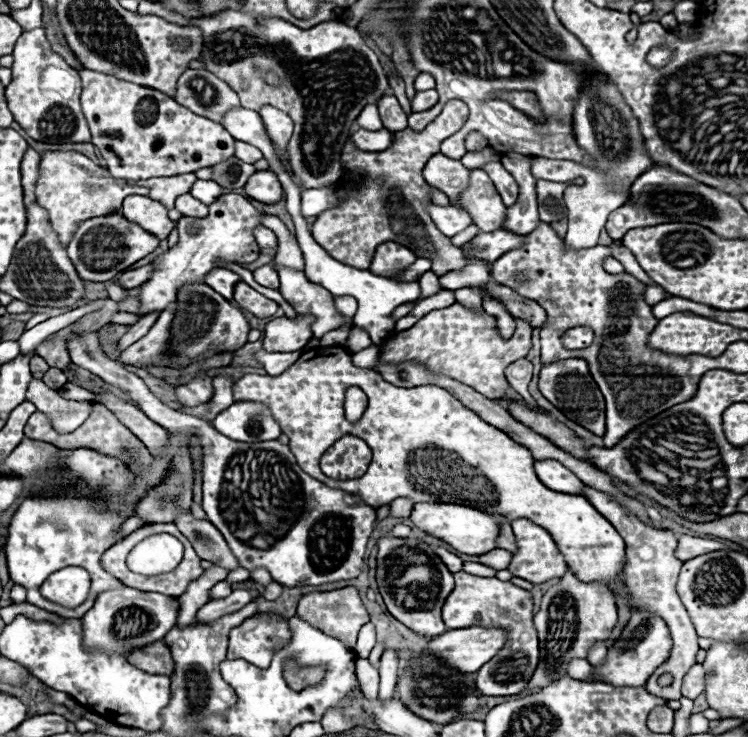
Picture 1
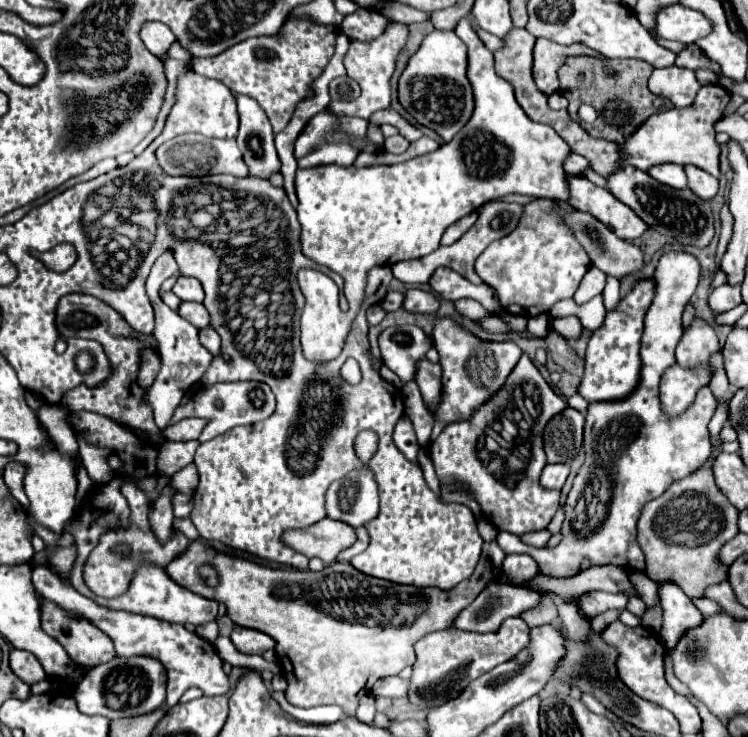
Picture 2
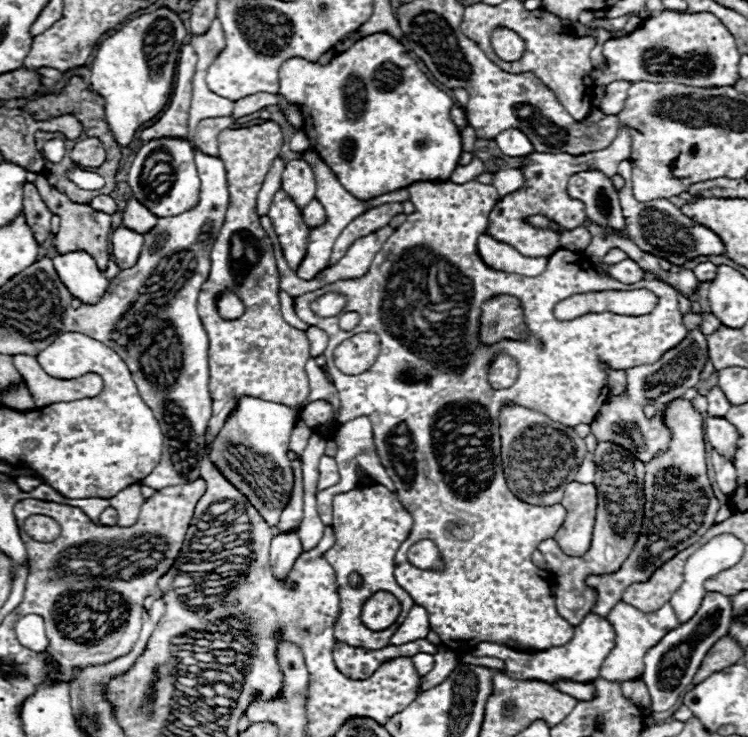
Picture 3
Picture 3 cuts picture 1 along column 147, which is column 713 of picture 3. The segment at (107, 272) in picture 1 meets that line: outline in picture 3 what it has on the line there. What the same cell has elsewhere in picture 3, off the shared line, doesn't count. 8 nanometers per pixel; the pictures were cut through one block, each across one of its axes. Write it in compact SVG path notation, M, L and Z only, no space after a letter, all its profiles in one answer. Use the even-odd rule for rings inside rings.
M622 162L618 166L618 174L626 180L624 188L618 190L620 194L620 206L624 212L624 224L626 234L632 238L632 242L658 258L664 258L676 266L684 266L688 260L694 260L698 256L720 256L724 254L724 244L716 232L710 232L710 228L694 222L692 218L684 216L680 208L676 208L670 200L650 200L650 202L638 202L632 196L630 188L630 162Z

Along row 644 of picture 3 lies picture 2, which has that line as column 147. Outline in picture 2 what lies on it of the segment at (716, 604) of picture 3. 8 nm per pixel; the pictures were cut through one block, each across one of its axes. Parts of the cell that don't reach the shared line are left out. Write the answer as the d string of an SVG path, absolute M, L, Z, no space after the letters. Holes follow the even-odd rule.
M114 656L110 662L88 668L82 680L76 684L74 698L78 702L78 710L84 714L100 714L110 720L130 718L148 714L160 706L164 706L166 698L166 670L152 656Z

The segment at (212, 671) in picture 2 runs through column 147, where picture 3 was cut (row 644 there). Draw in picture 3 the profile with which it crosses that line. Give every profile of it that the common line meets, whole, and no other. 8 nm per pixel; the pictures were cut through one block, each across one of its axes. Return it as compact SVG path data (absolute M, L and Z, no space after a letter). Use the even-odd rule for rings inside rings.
M618 602L610 610L610 616L606 616L606 620L610 620L610 624L614 626L614 632L616 632L616 646L612 648L610 656L606 656L606 660L602 662L602 668L600 668L600 678L606 678L606 680L636 680L636 678L640 678L644 672L644 654L654 644L658 644L658 640L662 640L662 636L666 632L670 632L670 628L678 628L678 624L680 624L670 604L664 604L656 612L644 614L626 602Z

